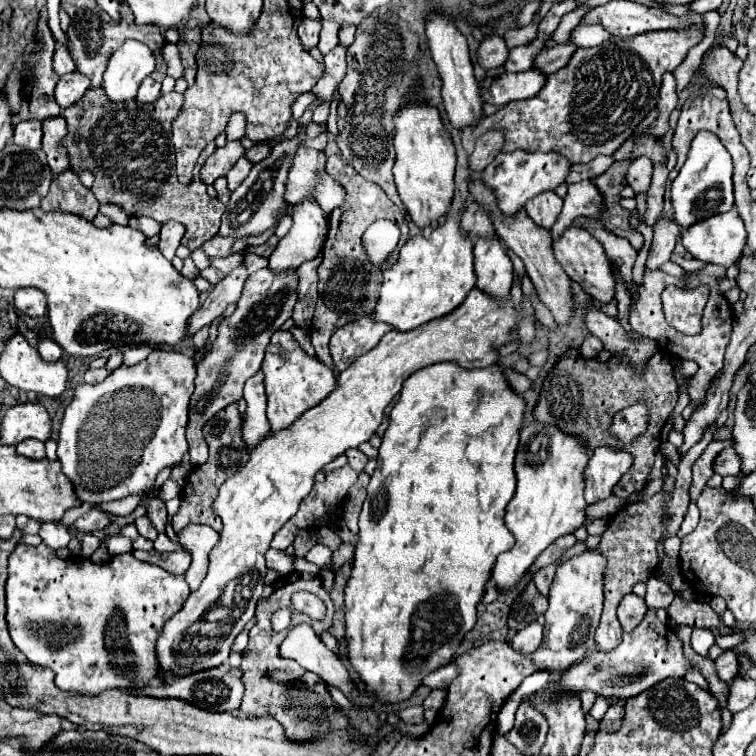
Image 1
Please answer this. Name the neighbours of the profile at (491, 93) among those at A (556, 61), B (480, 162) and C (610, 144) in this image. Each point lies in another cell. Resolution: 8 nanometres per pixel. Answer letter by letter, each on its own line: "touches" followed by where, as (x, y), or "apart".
A: touches (540, 70)
B: apart
C: touches (529, 97)

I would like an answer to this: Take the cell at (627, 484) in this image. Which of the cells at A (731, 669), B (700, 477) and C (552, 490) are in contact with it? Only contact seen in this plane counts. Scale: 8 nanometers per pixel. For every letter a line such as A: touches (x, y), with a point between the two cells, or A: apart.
A: apart
B: apart
C: touches (565, 433)

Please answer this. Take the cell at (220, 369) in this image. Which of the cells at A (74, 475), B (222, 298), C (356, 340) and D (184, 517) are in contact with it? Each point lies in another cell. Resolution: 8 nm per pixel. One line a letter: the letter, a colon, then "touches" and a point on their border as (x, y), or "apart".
A: touches (188, 411)
B: touches (242, 289)
C: apart
D: touches (204, 436)

